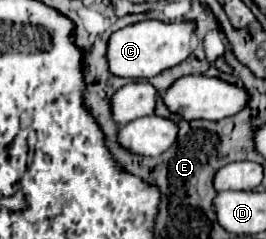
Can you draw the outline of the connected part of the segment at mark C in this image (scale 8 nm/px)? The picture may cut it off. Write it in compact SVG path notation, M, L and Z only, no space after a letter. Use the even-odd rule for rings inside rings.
M145 20L133 26L125 26L111 34L107 42L107 64L109 72L119 78L153 78L159 72L177 66L189 56L187 40L193 36L195 24L193 22L179 22L179 24L163 24L157 20Z

